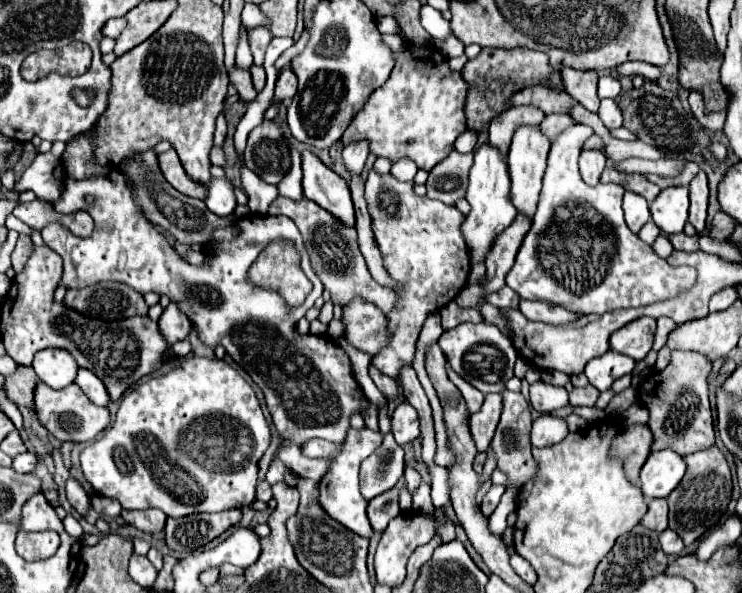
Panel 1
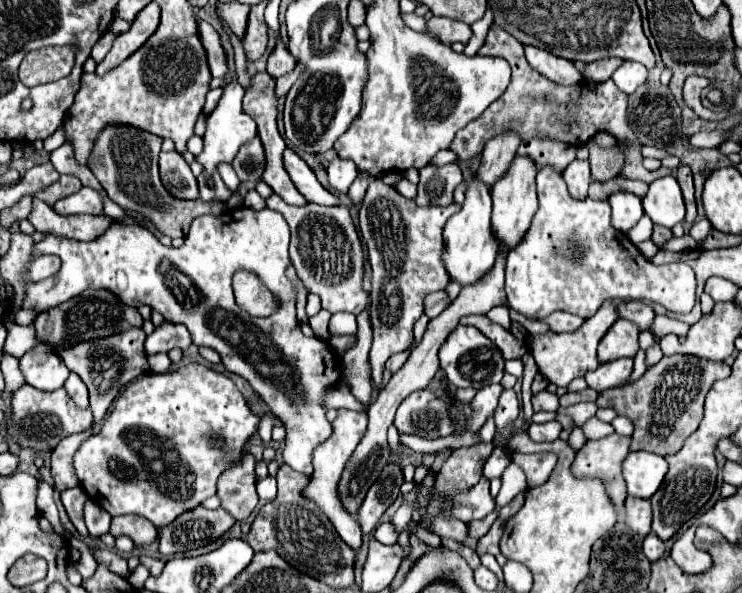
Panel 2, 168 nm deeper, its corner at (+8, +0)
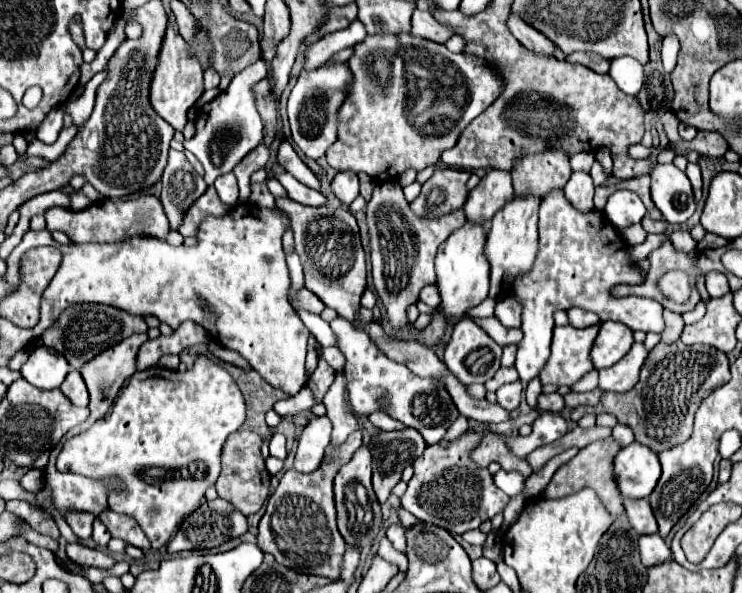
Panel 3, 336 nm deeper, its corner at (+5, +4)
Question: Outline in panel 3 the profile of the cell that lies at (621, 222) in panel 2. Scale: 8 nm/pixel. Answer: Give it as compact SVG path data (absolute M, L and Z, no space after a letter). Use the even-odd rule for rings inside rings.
M615 190L605 206L605 218L617 228L641 222L645 212L641 198L631 190Z

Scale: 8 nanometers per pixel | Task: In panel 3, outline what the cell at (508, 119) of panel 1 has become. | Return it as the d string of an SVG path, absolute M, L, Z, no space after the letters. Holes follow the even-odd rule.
M503 170L487 172L479 186L469 192L469 198L463 206L465 218L475 224L487 224L503 208L505 202L513 200L515 192L511 186L511 174Z

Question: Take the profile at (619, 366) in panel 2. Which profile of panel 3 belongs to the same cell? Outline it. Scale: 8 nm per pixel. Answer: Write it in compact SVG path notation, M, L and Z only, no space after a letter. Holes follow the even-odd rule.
M633 344L631 350L611 368L599 370L599 388L609 392L627 392L639 380L639 370L647 358L643 344Z

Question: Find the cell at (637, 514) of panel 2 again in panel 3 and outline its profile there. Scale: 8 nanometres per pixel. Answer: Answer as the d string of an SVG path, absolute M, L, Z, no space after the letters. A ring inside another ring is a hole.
M625 498L623 506L629 516L629 524L637 530L637 534L655 534L657 532L657 522L655 522L655 516L653 516L653 510L651 510L647 498L641 498L641 500Z

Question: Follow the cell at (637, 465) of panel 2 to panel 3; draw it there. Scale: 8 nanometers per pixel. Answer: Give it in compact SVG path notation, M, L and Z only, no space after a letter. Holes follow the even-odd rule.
M637 442L617 452L613 468L617 488L625 498L647 498L661 476L657 454Z

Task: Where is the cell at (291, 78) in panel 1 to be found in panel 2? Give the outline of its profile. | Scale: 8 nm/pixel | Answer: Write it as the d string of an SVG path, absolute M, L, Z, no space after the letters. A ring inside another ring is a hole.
M278 42L276 44L276 48L274 48L274 52L270 54L270 58L268 58L268 68L266 68L266 72L270 72L270 76L274 76L274 80L276 78L280 78L280 76L284 76L284 74L290 74L292 70L294 70L294 58L290 56L290 52L286 50L286 46L282 44L282 42Z

